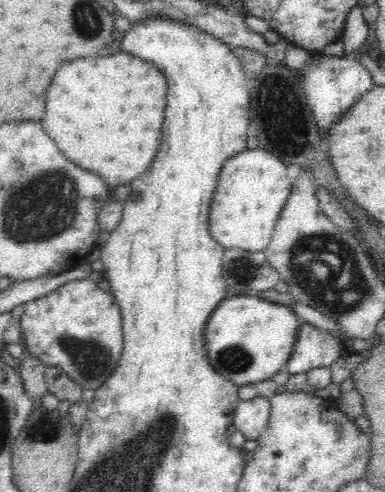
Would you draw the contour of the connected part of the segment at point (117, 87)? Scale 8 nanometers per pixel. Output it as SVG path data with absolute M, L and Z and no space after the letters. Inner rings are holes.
M133 54L79 58L63 64L53 76L41 124L67 160L97 174L113 190L149 168L159 144L167 93L164 74Z

